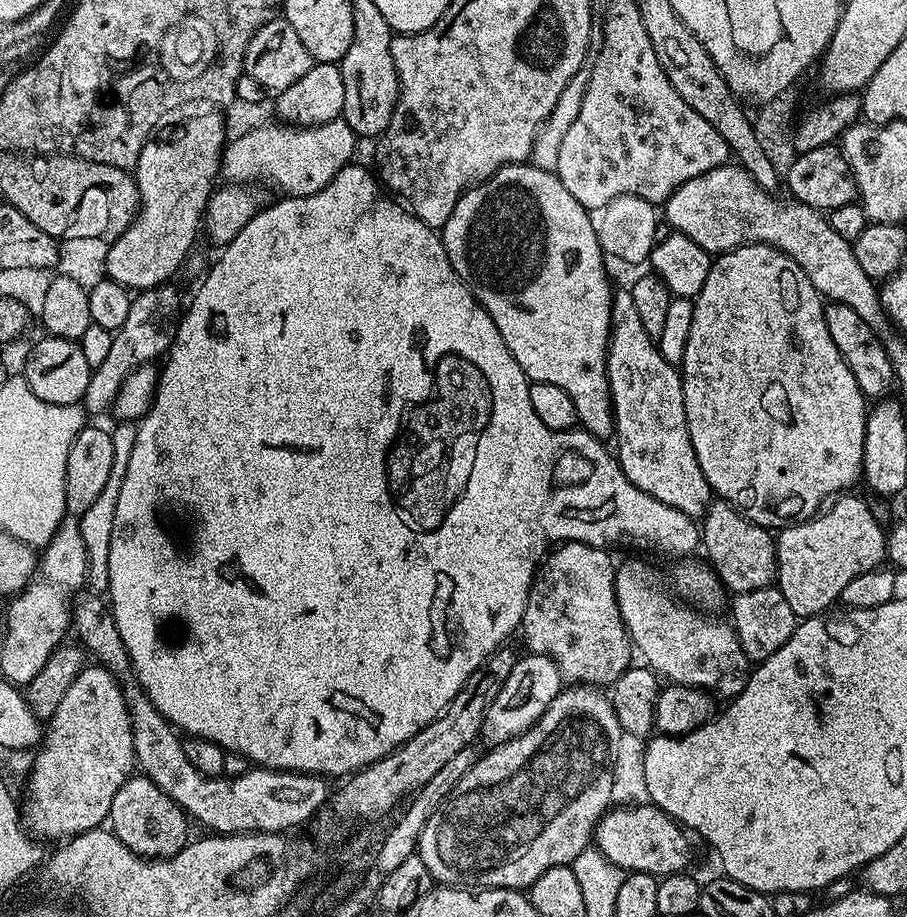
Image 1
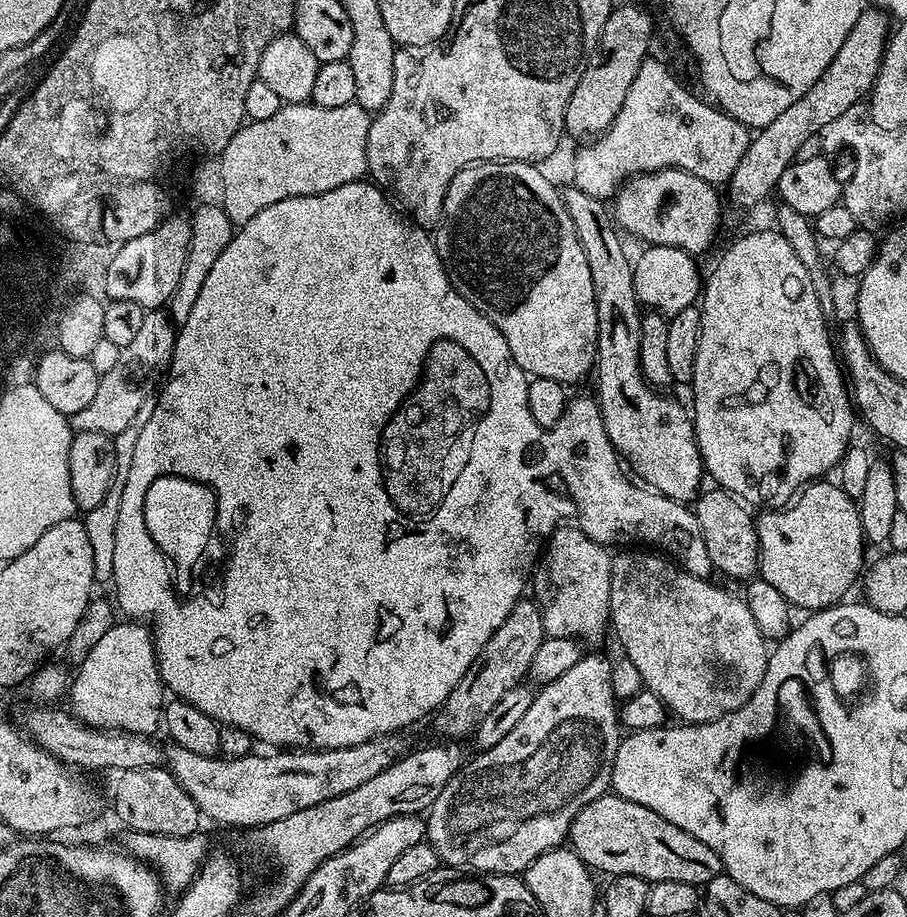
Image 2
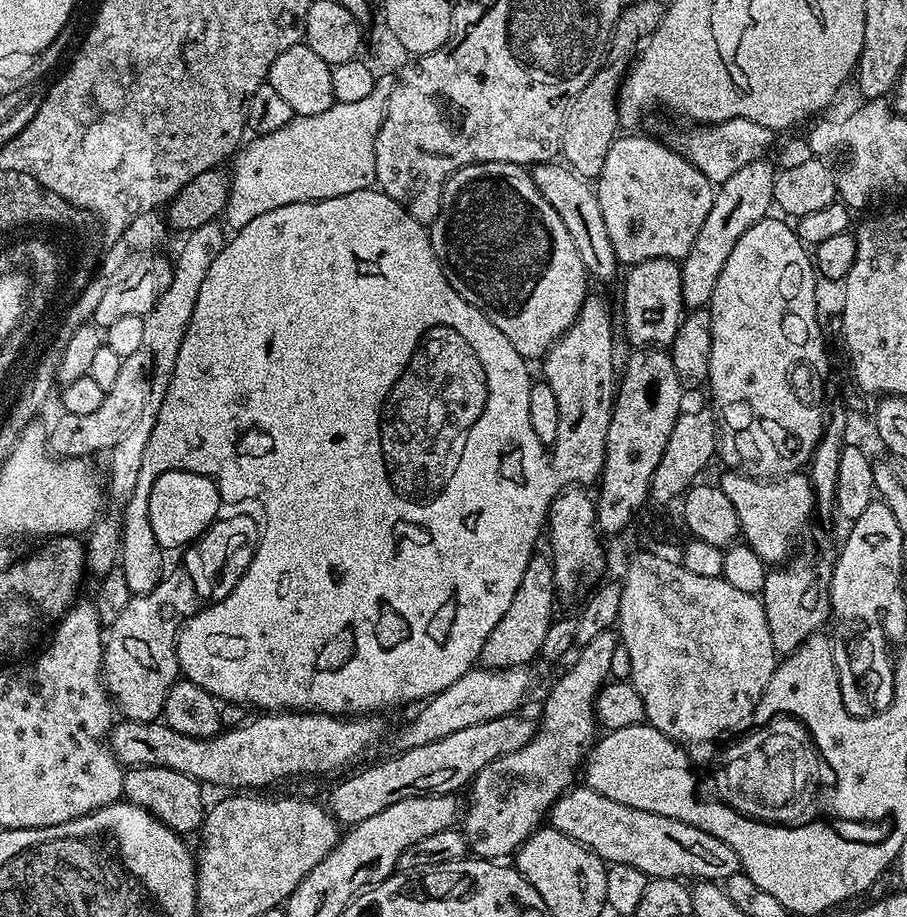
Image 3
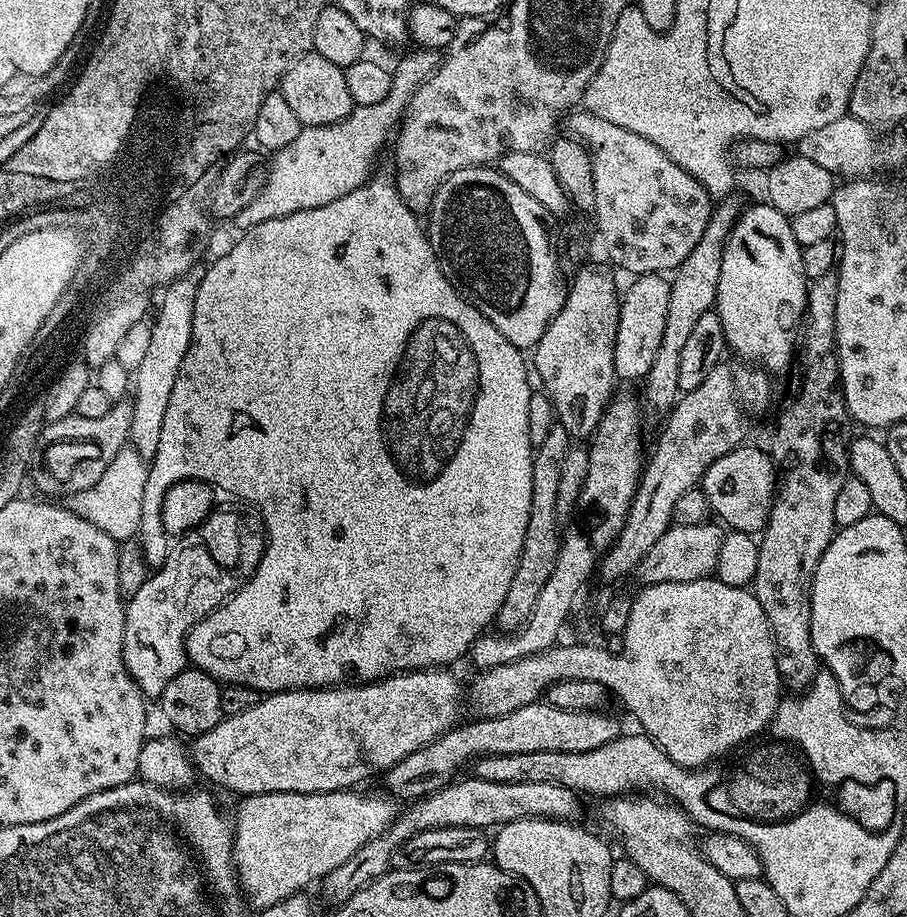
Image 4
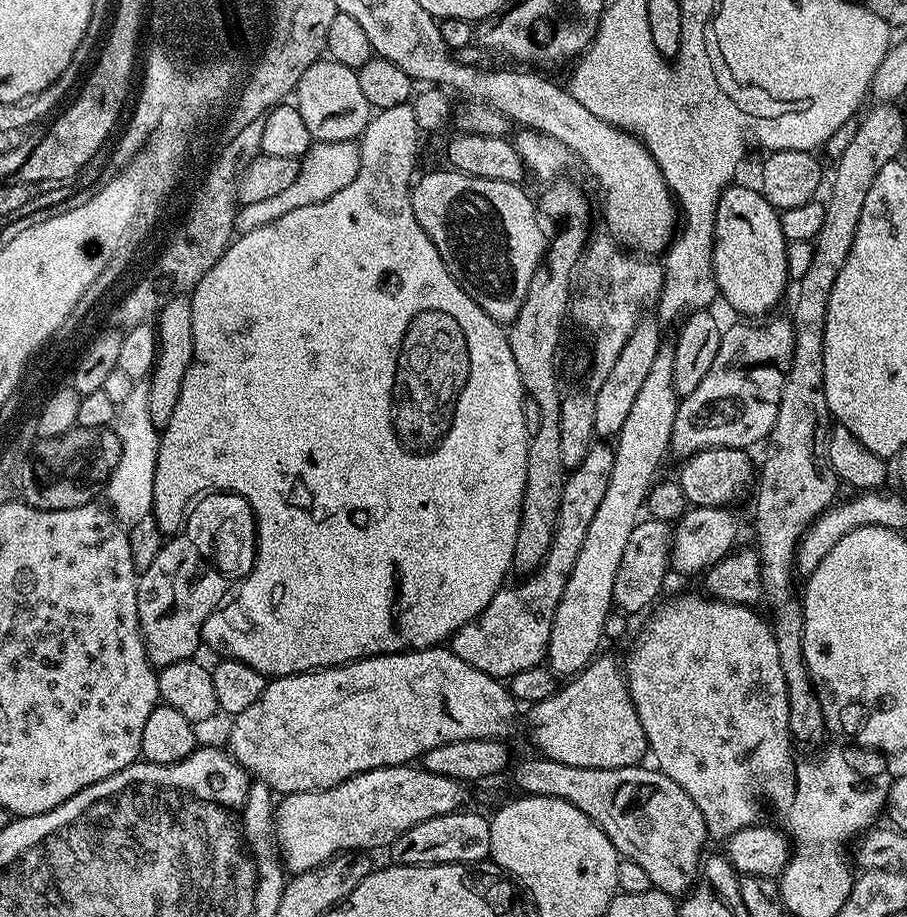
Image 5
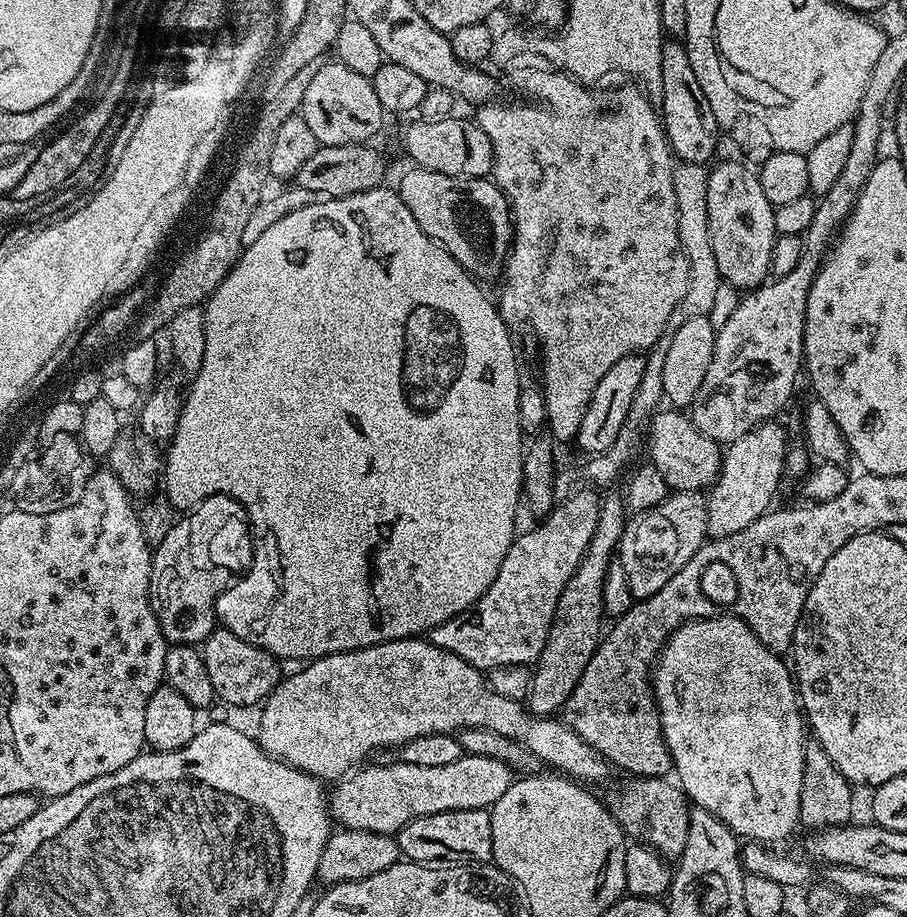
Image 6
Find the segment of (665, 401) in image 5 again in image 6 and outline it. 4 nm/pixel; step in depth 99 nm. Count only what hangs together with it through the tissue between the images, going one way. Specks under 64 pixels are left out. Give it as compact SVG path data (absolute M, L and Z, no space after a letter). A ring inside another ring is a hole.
M605 495L598 514L598 530L594 530L594 538L590 538L590 546L586 546L586 554L582 554L578 570L574 570L570 582L566 582L562 598L558 598L546 646L540 657L534 661L532 688L528 691L526 707L535 716L552 716L555 708L556 711L563 709L574 686L578 686L578 678L582 678L582 670L586 670L590 658L600 645L600 620L605 619L602 586L608 568L614 562L614 553L619 549L625 523L626 509L623 499L619 495Z

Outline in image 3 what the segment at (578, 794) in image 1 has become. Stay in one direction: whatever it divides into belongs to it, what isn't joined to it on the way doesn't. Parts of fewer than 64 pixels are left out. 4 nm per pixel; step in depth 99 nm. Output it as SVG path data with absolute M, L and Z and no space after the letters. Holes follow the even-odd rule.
M609 630L597 634L590 642L586 642L579 649L576 661L561 674L556 680L556 685L548 692L544 700L544 717L538 720L539 731L533 735L522 750L514 750L494 758L490 766L478 770L472 780L468 792L468 809L463 809L462 833L464 841L468 844L468 852L473 857L482 860L503 861L511 857L516 849L541 827L540 819L547 817L552 811L554 802L563 796L577 783L578 773L583 769L585 760L588 759L592 745L598 739L598 725L596 722L596 695L604 687L606 681L612 676L610 661L614 659L614 650L621 647L622 640L615 631Z

